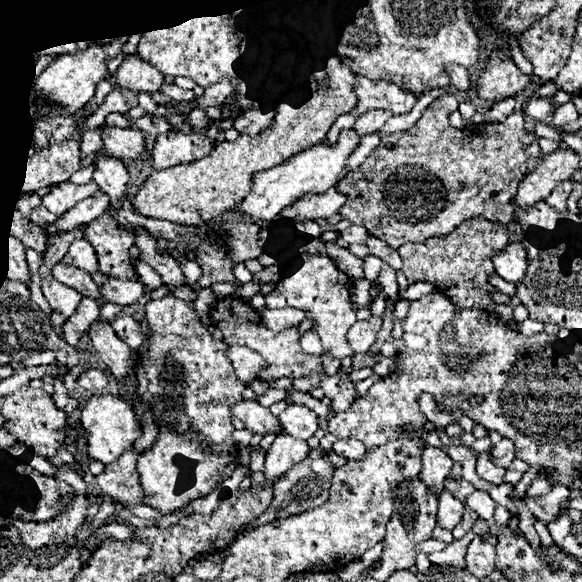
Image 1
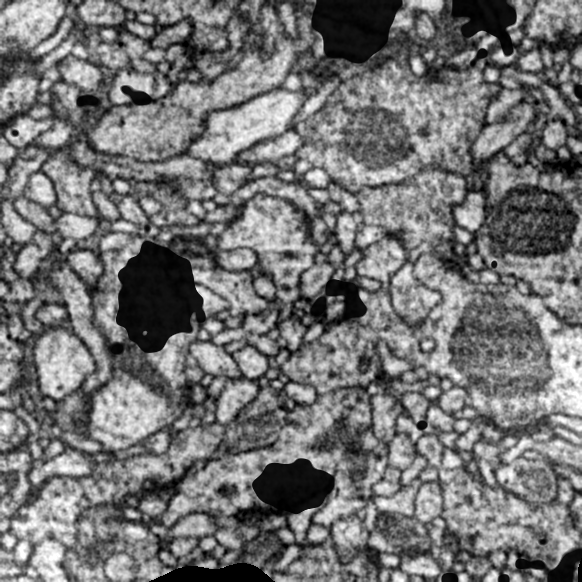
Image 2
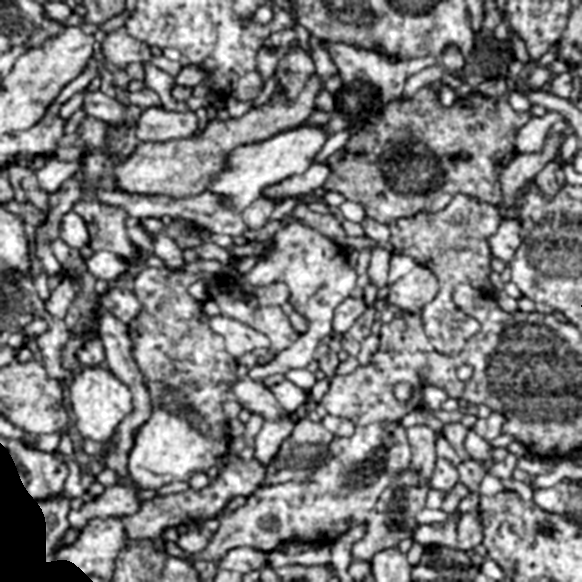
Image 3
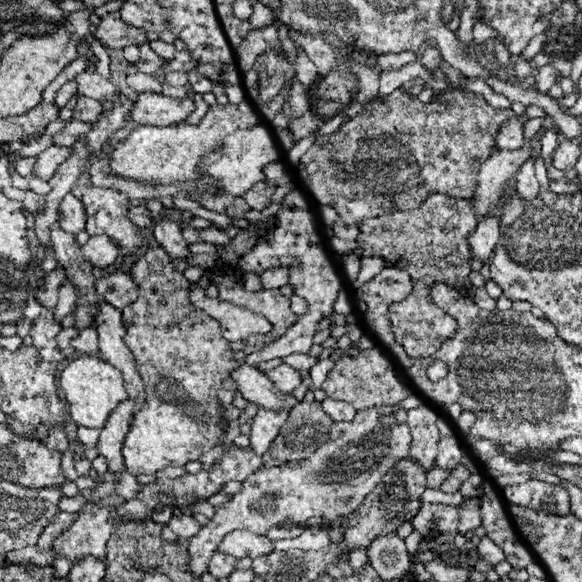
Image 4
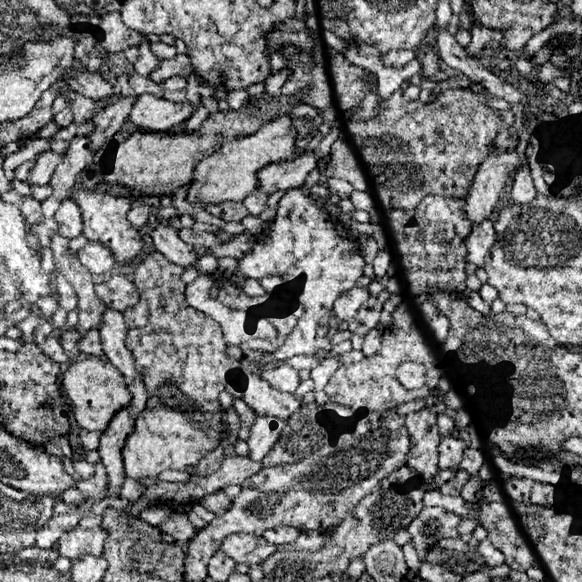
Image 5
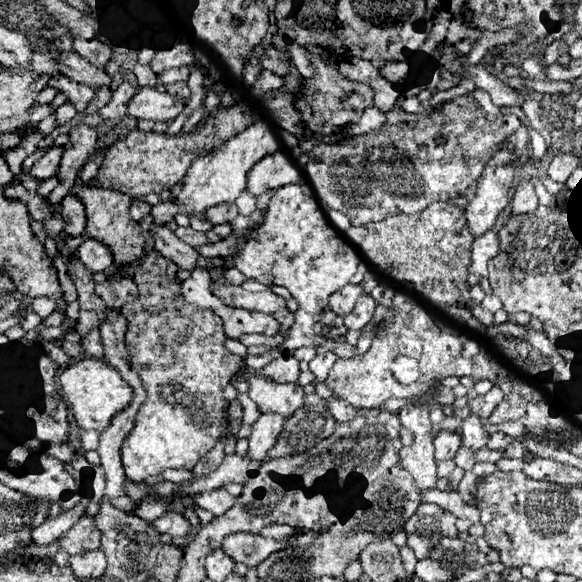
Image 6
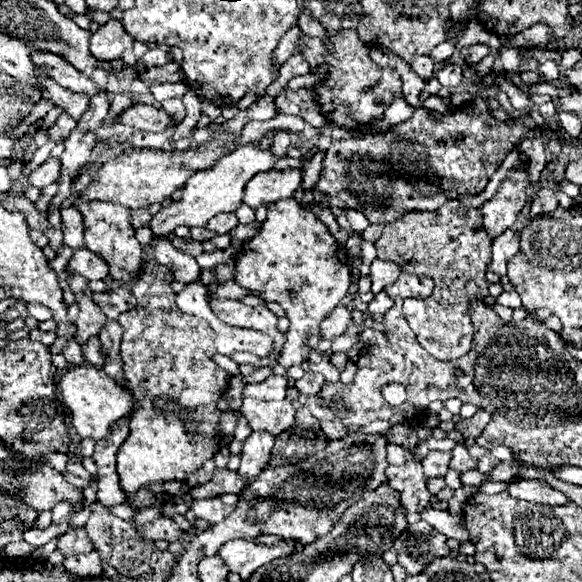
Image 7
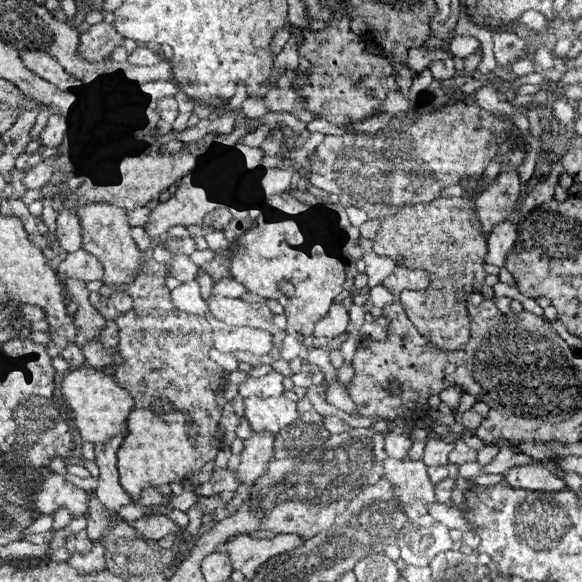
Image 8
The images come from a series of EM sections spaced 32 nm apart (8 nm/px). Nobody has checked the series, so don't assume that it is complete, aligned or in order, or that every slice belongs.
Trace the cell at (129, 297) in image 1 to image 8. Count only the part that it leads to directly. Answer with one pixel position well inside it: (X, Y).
(81, 264)

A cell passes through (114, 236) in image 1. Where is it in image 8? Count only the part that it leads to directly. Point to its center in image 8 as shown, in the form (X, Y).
(105, 231)

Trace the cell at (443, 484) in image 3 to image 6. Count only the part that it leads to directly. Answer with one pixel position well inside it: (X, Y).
(447, 444)

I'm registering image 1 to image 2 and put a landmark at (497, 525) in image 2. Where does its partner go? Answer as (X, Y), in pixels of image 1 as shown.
(550, 577)

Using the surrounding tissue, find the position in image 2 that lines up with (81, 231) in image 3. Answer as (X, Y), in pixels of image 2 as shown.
(48, 192)

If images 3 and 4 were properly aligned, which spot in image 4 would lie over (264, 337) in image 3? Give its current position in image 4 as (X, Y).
(262, 320)

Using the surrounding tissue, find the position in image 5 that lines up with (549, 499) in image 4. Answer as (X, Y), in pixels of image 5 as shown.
(547, 497)

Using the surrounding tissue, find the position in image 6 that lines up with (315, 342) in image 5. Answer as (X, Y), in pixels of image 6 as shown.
(313, 334)

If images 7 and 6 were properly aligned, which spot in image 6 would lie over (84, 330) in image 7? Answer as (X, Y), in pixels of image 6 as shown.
(86, 325)

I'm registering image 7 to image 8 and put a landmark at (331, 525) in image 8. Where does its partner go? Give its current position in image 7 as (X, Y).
(329, 531)

